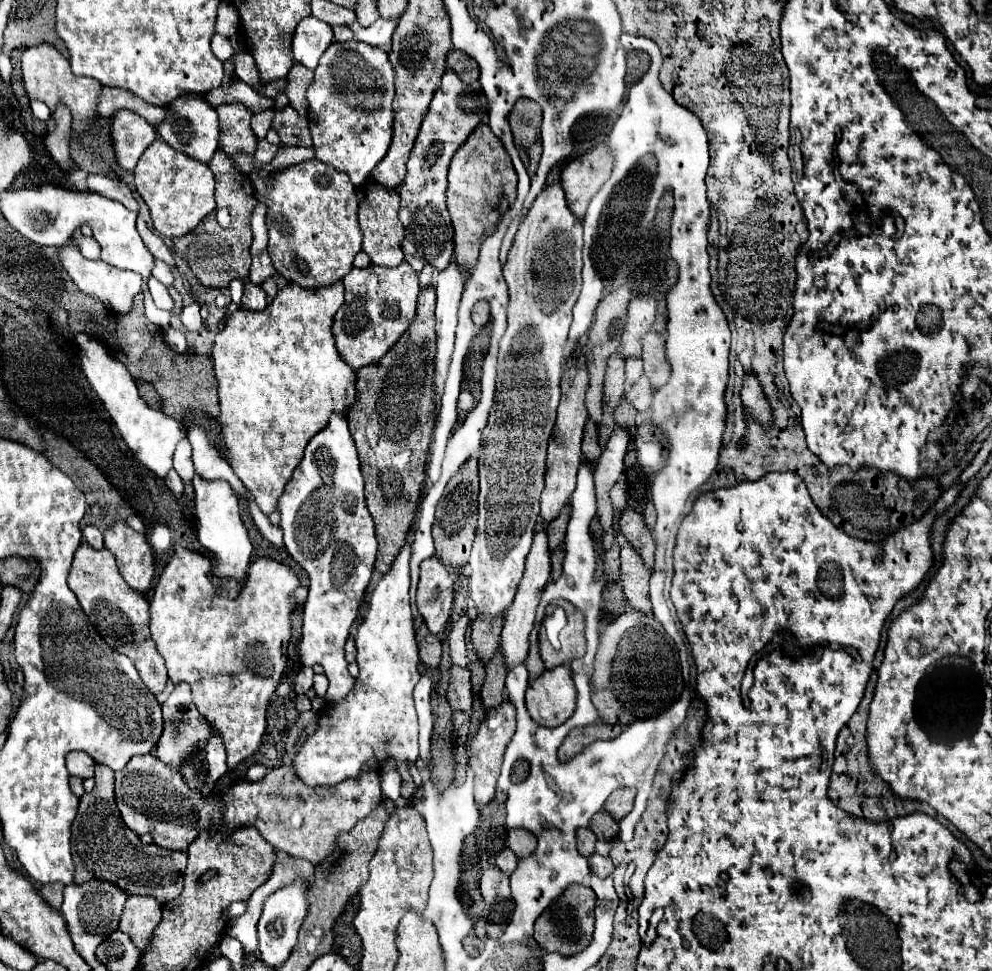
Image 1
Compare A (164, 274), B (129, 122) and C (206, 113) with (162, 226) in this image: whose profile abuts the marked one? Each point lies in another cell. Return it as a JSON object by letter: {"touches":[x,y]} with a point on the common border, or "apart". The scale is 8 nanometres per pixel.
{"A":"apart","B":{"touches":[143,152]},"C":{"touches":[180,151]}}

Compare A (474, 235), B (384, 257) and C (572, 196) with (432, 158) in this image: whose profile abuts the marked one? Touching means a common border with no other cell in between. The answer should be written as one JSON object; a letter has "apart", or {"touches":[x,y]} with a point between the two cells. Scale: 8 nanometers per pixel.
{"A":{"touches":[447,186]},"B":{"touches":[400,223]},"C":"apart"}

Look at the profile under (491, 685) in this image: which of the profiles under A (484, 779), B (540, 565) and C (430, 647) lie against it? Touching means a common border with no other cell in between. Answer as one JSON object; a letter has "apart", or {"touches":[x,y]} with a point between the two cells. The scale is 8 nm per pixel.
{"A":{"touches":[496,707]},"B":{"touches":[502,661]},"C":"apart"}

